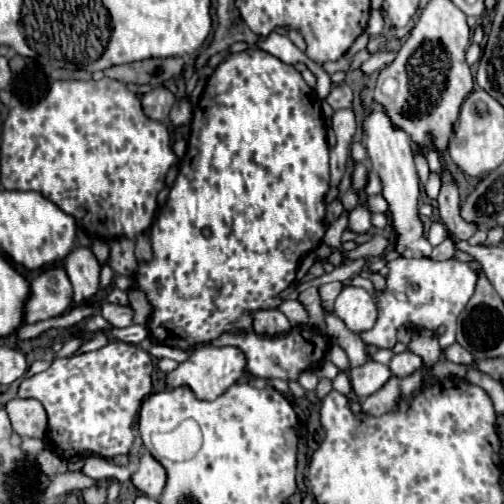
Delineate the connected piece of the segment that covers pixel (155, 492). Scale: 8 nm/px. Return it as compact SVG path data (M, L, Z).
M143 454L139 458L139 468L131 478L133 486L151 498L157 498L161 494L161 488L165 486L165 470L149 454Z

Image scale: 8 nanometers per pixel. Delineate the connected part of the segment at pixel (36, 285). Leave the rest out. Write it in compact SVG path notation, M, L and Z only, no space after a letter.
M63 266L43 270L31 282L31 296L25 304L25 324L55 318L73 304L73 286Z

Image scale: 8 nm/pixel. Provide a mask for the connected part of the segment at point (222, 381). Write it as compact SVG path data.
M203 346L203 348L197 348L189 360L179 364L179 368L167 376L167 384L189 386L199 400L215 400L245 374L245 366L247 366L245 354L235 346L223 346L223 348Z

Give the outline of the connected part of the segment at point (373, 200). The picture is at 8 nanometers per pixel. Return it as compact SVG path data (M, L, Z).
M381 194L367 196L365 202L363 202L363 206L367 206L371 212L387 212L389 210L389 206L385 204L385 198Z

